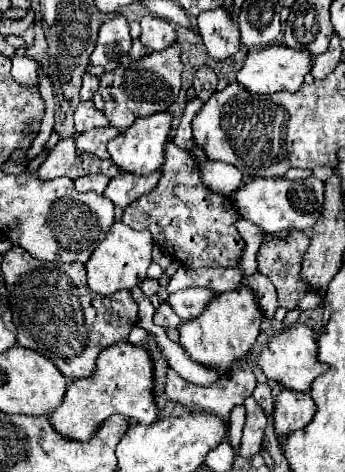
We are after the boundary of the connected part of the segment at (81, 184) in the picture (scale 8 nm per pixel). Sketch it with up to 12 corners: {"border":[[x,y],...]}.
{"border":[[104,174],[76,178],[78,192],[102,194],[110,178]]}

